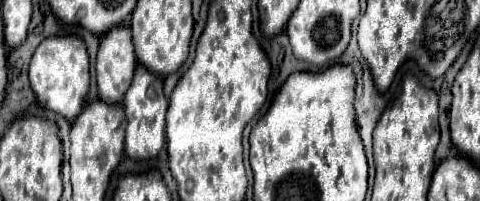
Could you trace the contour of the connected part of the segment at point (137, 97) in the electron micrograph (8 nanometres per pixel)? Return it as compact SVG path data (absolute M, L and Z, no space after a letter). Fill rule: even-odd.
M137 65L133 83L123 99L127 131L125 131L125 153L131 159L151 159L165 145L165 117L167 117L167 99L163 95L163 79L157 73L151 73L147 67Z

